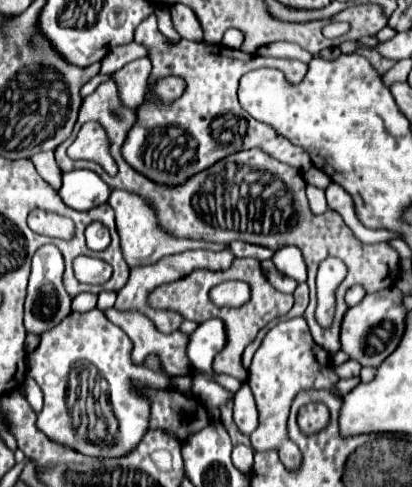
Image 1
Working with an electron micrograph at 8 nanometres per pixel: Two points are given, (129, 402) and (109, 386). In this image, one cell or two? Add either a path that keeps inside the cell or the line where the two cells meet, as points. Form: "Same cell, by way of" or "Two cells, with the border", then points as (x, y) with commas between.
Same cell, by way of (120, 394)

